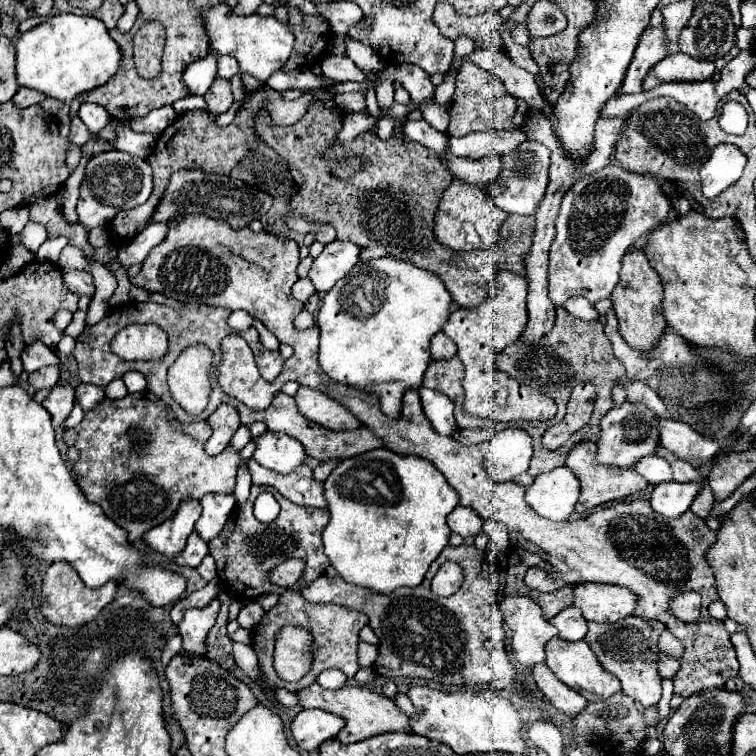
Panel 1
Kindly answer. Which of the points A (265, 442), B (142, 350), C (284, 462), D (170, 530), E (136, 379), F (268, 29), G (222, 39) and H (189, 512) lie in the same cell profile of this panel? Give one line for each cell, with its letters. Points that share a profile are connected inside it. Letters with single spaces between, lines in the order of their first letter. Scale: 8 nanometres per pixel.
A C
B
D H
E
F G

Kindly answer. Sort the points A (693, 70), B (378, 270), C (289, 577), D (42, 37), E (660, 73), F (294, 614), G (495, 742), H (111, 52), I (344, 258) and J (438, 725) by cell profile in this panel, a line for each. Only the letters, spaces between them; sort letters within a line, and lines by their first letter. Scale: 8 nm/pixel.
A E
B
C
D H
F
G J
I

